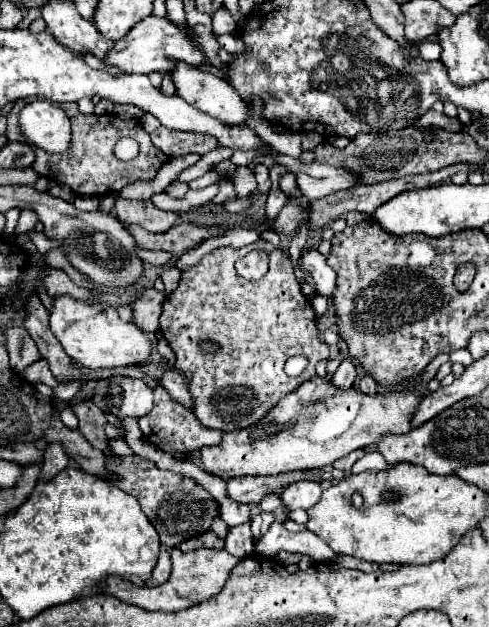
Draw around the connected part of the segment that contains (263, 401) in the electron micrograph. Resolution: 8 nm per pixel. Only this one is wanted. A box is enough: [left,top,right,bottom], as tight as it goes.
[160,239,330,431]

